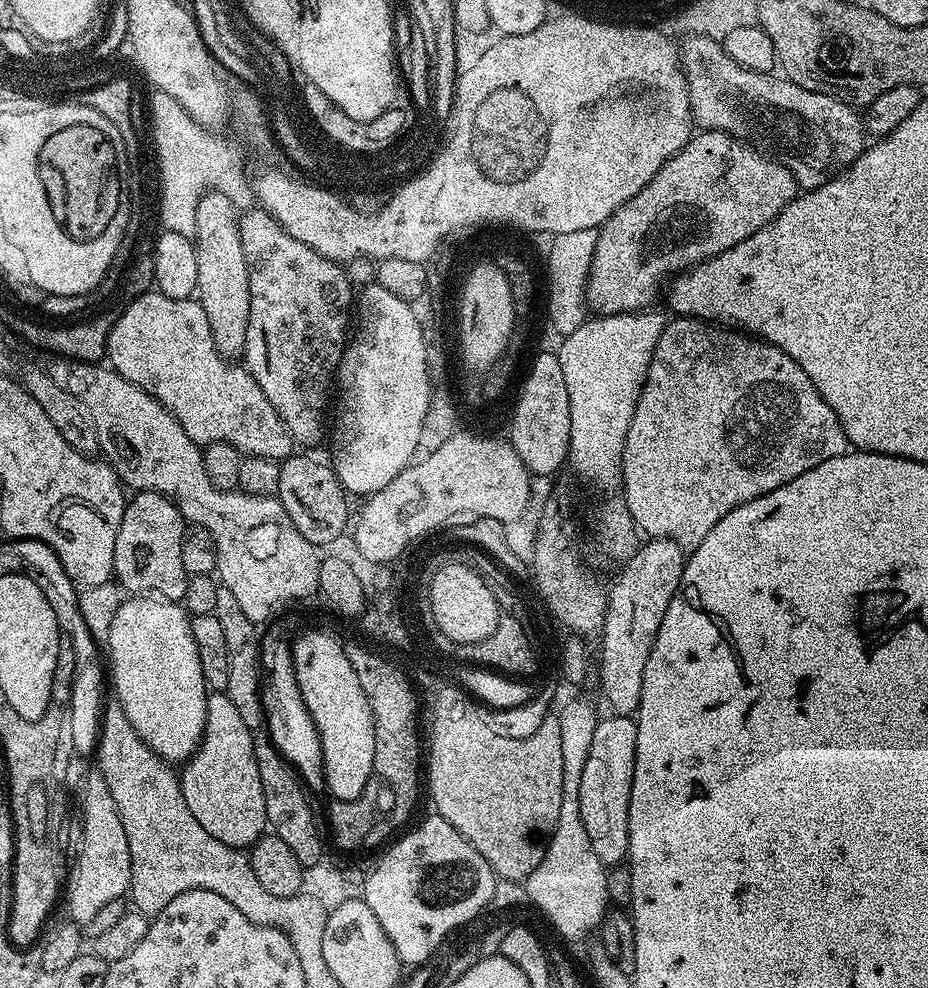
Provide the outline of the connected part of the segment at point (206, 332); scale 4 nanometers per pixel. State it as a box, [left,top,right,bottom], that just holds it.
[106,290,294,462]

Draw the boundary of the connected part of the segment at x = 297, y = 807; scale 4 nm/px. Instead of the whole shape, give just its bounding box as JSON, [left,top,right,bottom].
[252,734,325,867]

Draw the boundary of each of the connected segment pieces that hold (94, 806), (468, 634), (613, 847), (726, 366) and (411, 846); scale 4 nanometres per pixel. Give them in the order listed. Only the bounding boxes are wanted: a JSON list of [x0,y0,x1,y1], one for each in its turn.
[[66,770,132,926],[428,566,502,644],[578,714,638,866],[620,318,849,550],[362,814,498,966]]

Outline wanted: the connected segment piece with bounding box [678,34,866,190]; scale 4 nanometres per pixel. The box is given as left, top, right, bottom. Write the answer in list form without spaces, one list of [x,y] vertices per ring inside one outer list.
[[[697,34],[689,37],[678,48],[680,67],[688,83],[693,121],[701,129],[729,132],[738,140],[751,142],[786,166],[804,190],[822,186],[862,155],[866,124],[853,105],[837,96],[806,90],[776,74],[746,70],[726,54],[719,39]]]

